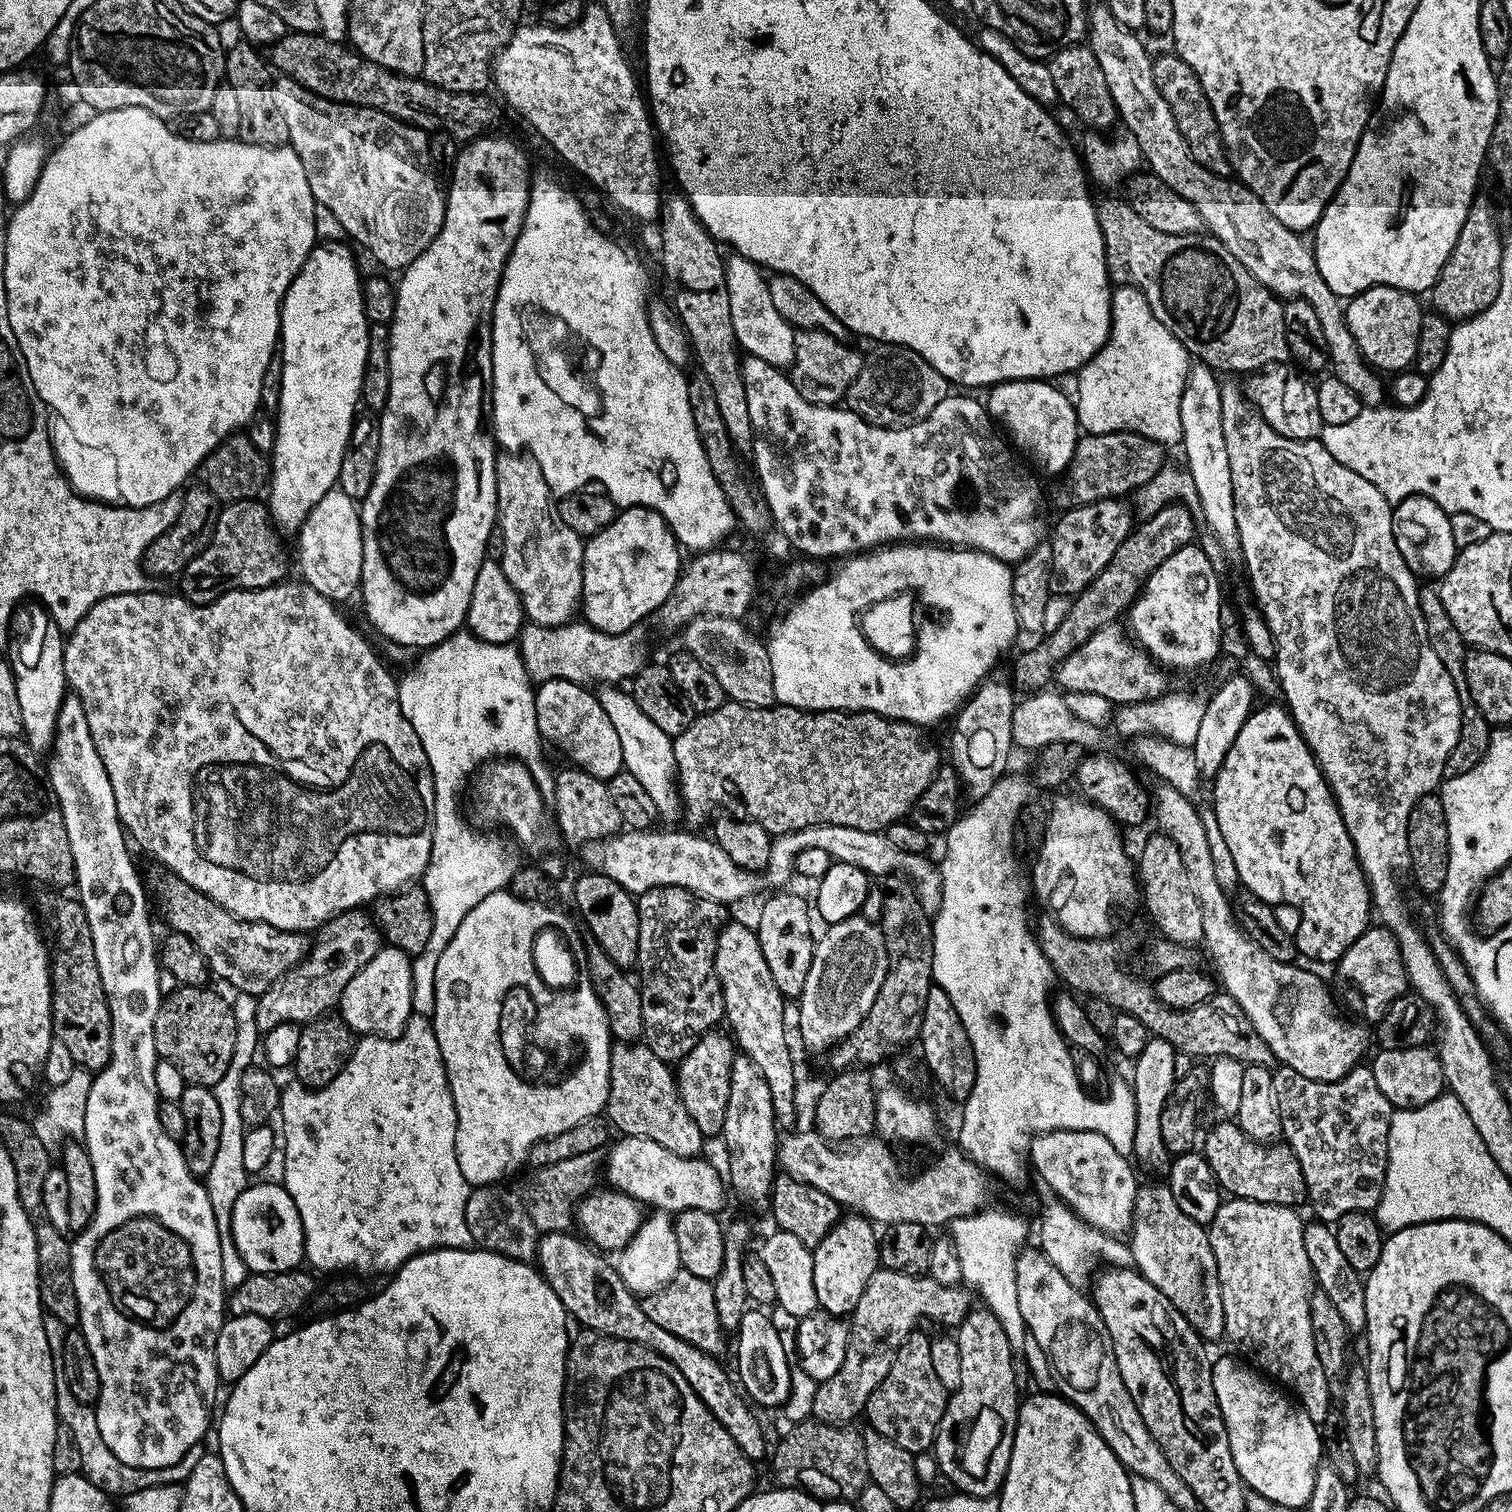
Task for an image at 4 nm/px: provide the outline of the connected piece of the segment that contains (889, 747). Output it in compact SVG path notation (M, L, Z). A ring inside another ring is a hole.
M726 702L722 706L718 706L718 710L713 712L706 712L697 715L696 719L692 721L690 726L686 726L686 730L682 730L682 734L674 737L672 742L672 749L674 750L674 762L676 763L676 783L682 801L682 820L685 820L685 825L696 826L692 824L700 824L708 815L711 817L717 811L716 807L721 804L721 809L727 810L731 815L738 820L753 820L758 822L770 834L779 834L781 832L797 832L803 828L813 828L819 824L833 824L834 826L848 826L854 827L857 830L872 831L883 833L891 824L895 824L898 820L903 820L911 813L913 806L918 802L918 798L922 794L922 790L926 790L926 786L930 784L932 779L936 777L937 768L941 767L942 760L940 760L940 752L923 736L921 729L915 724L909 724L906 720L889 720L886 716L879 716L877 712L807 712L804 708L791 708L785 704L776 704L770 708L752 708L749 704L737 704L735 702Z

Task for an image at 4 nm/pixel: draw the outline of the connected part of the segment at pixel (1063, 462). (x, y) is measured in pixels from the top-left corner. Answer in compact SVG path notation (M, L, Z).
M1044 378L1004 380L1001 384L991 385L986 407L989 416L1007 433L1010 440L1012 435L1011 443L1017 449L1020 447L1034 463L1041 464L1046 471L1063 474L1068 470L1082 429L1076 418L1076 405L1069 393L1067 396L1062 389L1052 384L1055 383Z

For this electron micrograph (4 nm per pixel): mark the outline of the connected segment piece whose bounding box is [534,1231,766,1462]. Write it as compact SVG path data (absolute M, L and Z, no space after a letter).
M571 1231L543 1233L536 1241L534 1257L535 1267L544 1277L544 1281L552 1287L554 1294L558 1294L558 1298L564 1309L568 1311L569 1317L575 1323L577 1320L581 1329L597 1332L610 1338L629 1340L635 1344L641 1344L650 1350L654 1350L662 1358L666 1358L666 1362L678 1366L682 1378L686 1378L686 1382L690 1382L690 1390L694 1390L694 1394L698 1394L698 1398L711 1410L714 1418L718 1418L718 1422L722 1422L726 1434L730 1434L730 1438L734 1438L734 1442L738 1442L738 1450L742 1450L742 1454L753 1462L760 1462L763 1456L765 1459L764 1428L760 1425L759 1418L752 1413L753 1405L742 1395L737 1381L732 1376L733 1381L728 1377L727 1370L720 1365L715 1357L698 1350L698 1346L694 1346L690 1342L684 1342L682 1338L678 1338L678 1334L670 1334L670 1330L662 1330L662 1326L650 1322L650 1318L646 1318L646 1314L642 1314L639 1299L629 1292L626 1282L622 1282L615 1263L611 1259L607 1260L609 1257L603 1251L593 1247L588 1240L581 1238L579 1235L576 1235L577 1237L572 1235Z

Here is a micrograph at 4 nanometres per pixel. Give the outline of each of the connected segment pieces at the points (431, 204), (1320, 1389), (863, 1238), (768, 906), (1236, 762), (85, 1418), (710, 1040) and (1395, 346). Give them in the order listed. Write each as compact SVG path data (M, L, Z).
M277 79L273 83L272 89L274 90L274 102L282 113L282 122L286 122L288 144L296 151L298 158L302 158L302 170L306 170L306 182L310 182L310 190L316 203L326 206L326 210L330 210L330 214L334 214L334 218L338 218L338 222L344 228L344 236L348 238L353 236L382 267L396 268L395 270L408 268L410 262L414 262L414 258L418 258L418 254L422 254L426 250L426 246L430 246L430 242L434 242L434 238L442 230L442 222L444 221L446 192L442 184L440 188L440 180L436 177L437 169L428 153L429 133L422 131L421 128L415 128L413 124L405 124L402 120L395 120L393 116L379 112L377 108L359 108L353 104L339 104L333 100L327 100L310 90L306 90L293 80Z
M1228 1198L1221 1203L1206 1229L1225 1311L1224 1336L1240 1347L1239 1355L1245 1361L1251 1362L1277 1385L1287 1389L1305 1414L1320 1426L1330 1411L1330 1393L1322 1362L1318 1362L1318 1350L1314 1350L1314 1330L1310 1330L1310 1298L1314 1291L1314 1277L1310 1258L1306 1258L1305 1221L1300 1220L1296 1211L1295 1207L1287 1204Z
M859 1214L841 1215L832 1229L818 1242L816 1248L812 1249L812 1261L814 1262L814 1294L817 1305L821 1309L825 1308L829 1312L829 1317L847 1317L858 1306L858 1298L862 1298L862 1290L866 1290L866 1282L870 1282L870 1278L881 1267L880 1242L873 1221Z
M780 890L760 908L760 921L754 924L762 954L766 957L766 966L770 966L770 975L778 982L778 990L786 998L799 997L802 986L806 986L806 974L810 974L814 935L812 936L813 913L810 904L796 892Z
M1268 702L1265 708L1257 707L1251 716L1246 718L1242 730L1238 730L1238 736L1234 738L1234 744L1230 746L1224 761L1216 776L1211 781L1212 801L1210 807L1217 816L1219 829L1222 830L1223 838L1226 838L1226 845L1230 848L1230 853L1234 856L1234 863L1240 875L1240 884L1247 889L1251 895L1270 905L1293 904L1300 911L1300 925L1295 934L1296 950L1301 957L1309 956L1312 960L1329 960L1335 962L1339 960L1341 954L1353 944L1362 933L1370 927L1368 912L1373 911L1372 896L1368 892L1368 883L1364 877L1364 871L1360 869L1360 863L1356 857L1356 851L1352 845L1350 834L1344 825L1344 819L1340 816L1340 808L1336 805L1336 798L1329 788L1324 773L1320 770L1320 765L1316 763L1316 758L1309 750L1308 744L1300 737L1300 732L1296 728L1296 723L1292 721L1292 714L1287 707L1276 702Z
M63 1386L57 1387L56 1390L56 1419L59 1423L70 1426L70 1431L74 1433L74 1438L78 1441L78 1450L82 1454L80 1472L87 1480L94 1482L94 1486L98 1486L98 1490L107 1492L113 1498L123 1498L138 1490L146 1490L150 1486L183 1484L190 1478L194 1466L198 1466L198 1461L206 1454L205 1445L198 1443L190 1446L188 1453L174 1466L162 1466L161 1468L126 1466L126 1462L118 1462L118 1458L114 1458L110 1446L106 1446L106 1442L102 1442L95 1407L78 1402L78 1398L74 1398L74 1393Z
M720 1030L705 1034L675 1065L674 1073L677 1092L682 1106L697 1123L705 1137L723 1133L726 1118L726 1098L730 1098L730 1066L734 1055L734 1040L731 1035L723 1036Z
M1375 284L1373 288L1358 293L1344 304L1346 326L1350 334L1354 334L1358 350L1373 369L1381 373L1397 374L1413 367L1418 350L1418 330L1422 330L1425 313L1425 309L1420 308L1416 300L1419 299L1413 293L1385 284Z

